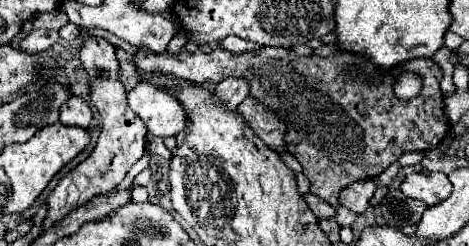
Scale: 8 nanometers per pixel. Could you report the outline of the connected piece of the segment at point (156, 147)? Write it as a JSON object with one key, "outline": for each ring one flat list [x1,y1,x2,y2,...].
{"outline":[[155,136,149,138,149,150,163,158,171,158,171,150,167,150,167,146,163,144,163,138,155,138]]}

